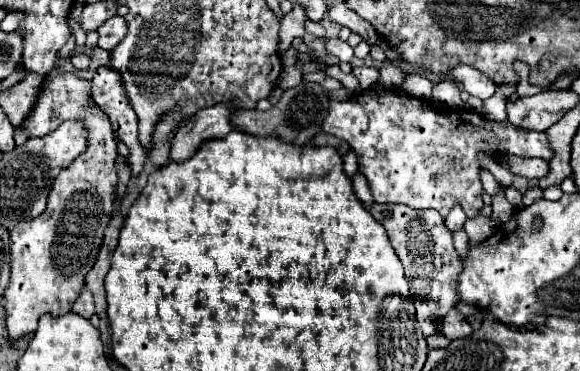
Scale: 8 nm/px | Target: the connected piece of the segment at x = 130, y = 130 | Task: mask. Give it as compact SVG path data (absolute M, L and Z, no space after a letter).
M101 65L95 75L93 75L93 101L107 113L117 137L129 147L129 157L127 157L127 165L131 169L131 177L137 179L143 171L143 165L145 165L145 159L147 159L147 151L141 147L139 143L139 133L137 133L137 127L139 127L139 119L137 119L137 113L133 111L133 105L127 97L127 91L125 91L125 85L121 81L121 73L117 73L115 69L111 69L111 65Z

